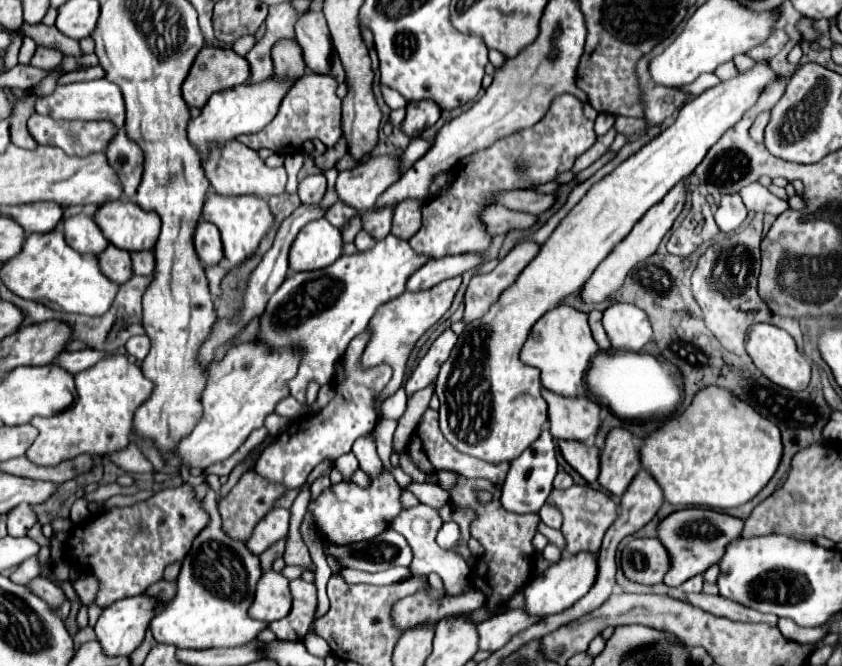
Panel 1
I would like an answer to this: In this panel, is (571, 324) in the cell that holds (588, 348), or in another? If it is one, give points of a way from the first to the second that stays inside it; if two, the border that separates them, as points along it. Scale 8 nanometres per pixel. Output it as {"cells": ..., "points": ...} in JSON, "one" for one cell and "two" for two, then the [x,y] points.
{"cells":"one","points":[[572,341]]}

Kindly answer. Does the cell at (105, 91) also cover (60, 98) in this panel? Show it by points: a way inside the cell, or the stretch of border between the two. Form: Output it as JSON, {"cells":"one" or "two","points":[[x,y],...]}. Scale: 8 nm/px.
{"cells":"one","points":[[82,89]]}

